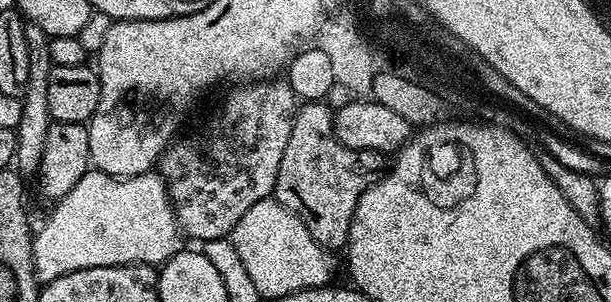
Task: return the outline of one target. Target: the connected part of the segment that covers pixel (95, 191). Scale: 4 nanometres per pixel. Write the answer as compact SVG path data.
M89 169L88 173L70 188L65 198L55 203L52 215L44 227L35 231L32 239L32 262L36 265L36 277L47 284L58 276L84 268L99 266L134 266L137 264L163 264L181 249L181 231L176 225L176 213L168 199L168 188L159 173L136 174L132 178L115 178L101 170Z

